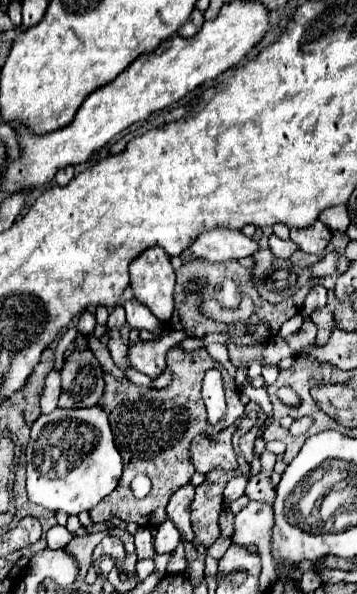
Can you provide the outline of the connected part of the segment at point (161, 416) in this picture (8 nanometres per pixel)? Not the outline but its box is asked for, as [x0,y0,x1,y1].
[89,346,243,528]

